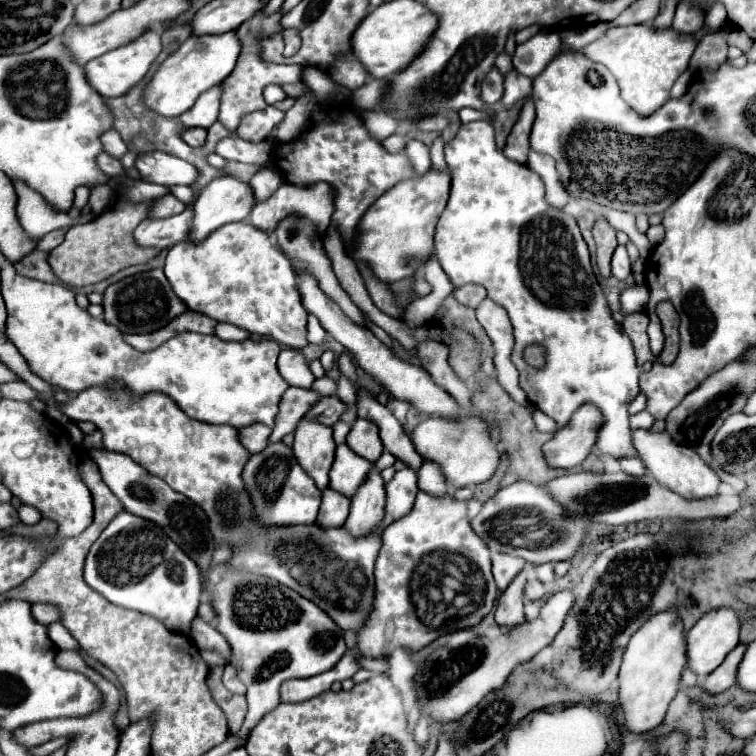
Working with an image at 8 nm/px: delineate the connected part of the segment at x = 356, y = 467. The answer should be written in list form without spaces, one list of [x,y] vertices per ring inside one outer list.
[[[340,444],[336,448],[336,460],[330,472],[330,488],[344,492],[344,496],[354,496],[356,488],[364,482],[366,472],[370,472],[372,462],[358,456],[348,448],[348,444]]]

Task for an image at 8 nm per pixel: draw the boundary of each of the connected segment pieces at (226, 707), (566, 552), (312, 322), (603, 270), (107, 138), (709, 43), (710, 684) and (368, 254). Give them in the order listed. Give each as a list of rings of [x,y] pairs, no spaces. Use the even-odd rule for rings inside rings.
[[[216,666],[216,668],[210,670],[208,688],[210,688],[212,698],[216,700],[216,704],[226,714],[230,732],[236,732],[240,728],[240,724],[244,722],[244,716],[246,716],[248,706],[246,706],[246,698],[244,696],[232,694],[232,692],[226,690],[226,686],[222,684],[222,672],[224,672],[224,666]]]
[[[514,482],[500,488],[496,496],[484,502],[480,514],[472,518],[472,530],[492,552],[520,556],[530,564],[572,560],[584,536],[582,522],[566,518],[560,504],[556,504],[544,488],[528,482]]]
[[[308,316],[308,342],[310,344],[320,344],[328,338],[326,330],[320,326],[320,320],[316,316]]]
[[[602,218],[594,224],[594,240],[596,240],[596,246],[598,246],[598,268],[600,268],[600,274],[604,278],[610,276],[610,260],[612,260],[612,254],[618,246],[616,242],[616,230]]]
[[[108,130],[102,138],[102,144],[104,144],[104,150],[110,154],[110,156],[114,156],[114,158],[122,158],[124,154],[126,154],[126,144],[124,144],[124,140],[120,138],[120,134],[116,132],[116,130]]]
[[[718,30],[718,32],[706,34],[706,36],[698,42],[696,52],[692,54],[690,68],[692,68],[694,72],[698,72],[698,70],[702,70],[702,68],[712,68],[712,70],[716,70],[716,68],[726,60],[726,54],[728,54],[726,32],[724,32],[724,30]]]
[[[738,644],[726,656],[726,660],[704,680],[704,684],[702,684],[704,690],[718,694],[718,692],[724,692],[726,688],[730,688],[732,684],[736,684],[736,670],[738,670],[738,664],[742,662],[744,652],[746,652],[746,644]]]
[[[430,168],[426,174],[402,180],[388,194],[382,194],[364,214],[350,256],[356,262],[368,262],[384,282],[396,282],[422,270],[434,252],[434,232],[450,196],[450,180],[448,170]]]

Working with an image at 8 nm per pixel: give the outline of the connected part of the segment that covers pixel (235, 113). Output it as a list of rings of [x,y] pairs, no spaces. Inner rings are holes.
[[[260,12],[260,14],[252,16],[252,20],[246,20],[236,30],[238,36],[240,36],[240,42],[244,44],[244,50],[242,50],[240,60],[238,60],[236,68],[232,70],[232,74],[222,82],[224,84],[224,100],[220,104],[220,114],[218,114],[218,120],[230,132],[236,132],[236,128],[240,124],[240,118],[244,114],[266,108],[266,102],[262,98],[264,86],[268,86],[268,84],[288,84],[288,82],[298,82],[300,80],[302,66],[298,66],[298,64],[290,64],[290,66],[288,64],[274,64],[274,62],[264,60],[258,52],[258,38],[266,36],[268,32],[278,32],[278,30],[280,30],[280,12],[276,12],[272,16],[264,16],[264,12]]]

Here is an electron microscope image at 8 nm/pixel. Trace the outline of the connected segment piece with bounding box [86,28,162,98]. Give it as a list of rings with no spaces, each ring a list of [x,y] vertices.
[[[150,28],[144,36],[140,36],[140,40],[134,40],[132,44],[126,44],[124,48],[112,50],[96,60],[90,60],[86,64],[86,76],[88,82],[104,96],[104,98],[116,98],[116,96],[124,96],[130,88],[134,88],[136,84],[142,82],[142,78],[148,74],[152,62],[156,60],[156,56],[160,54],[162,44],[160,44],[160,32],[156,28]]]

